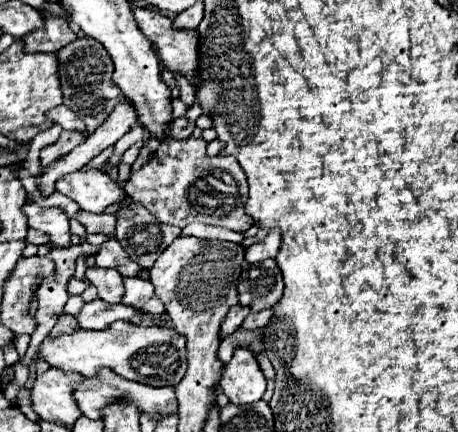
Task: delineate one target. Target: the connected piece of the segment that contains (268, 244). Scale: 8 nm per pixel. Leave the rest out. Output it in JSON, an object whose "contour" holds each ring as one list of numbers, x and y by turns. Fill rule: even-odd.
{"contour":[[272,229,264,241,254,243,246,249,246,261,248,263,258,263,264,261,268,257,276,257,278,249,280,249,280,239,282,239,282,231,280,229]]}

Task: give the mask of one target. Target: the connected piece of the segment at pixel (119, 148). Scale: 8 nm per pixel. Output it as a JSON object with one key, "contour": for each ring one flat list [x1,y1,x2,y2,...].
{"contour":[[136,125,136,127,132,127,116,145,114,145,114,155,110,157,110,163,120,163,120,157,122,157,122,153,128,149,128,147,132,147,134,143,138,143,138,141,144,141,144,137,148,137,148,131,142,127,142,125]]}

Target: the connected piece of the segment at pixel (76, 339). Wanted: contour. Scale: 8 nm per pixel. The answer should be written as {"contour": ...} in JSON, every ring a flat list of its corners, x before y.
{"contour":[[116,321,102,331,76,329,76,333,44,339,42,351,46,361,62,371,76,371,84,377,96,377,102,367,112,369,120,377,144,385,172,385,176,387,186,373,186,339,166,327,142,327,128,321]]}

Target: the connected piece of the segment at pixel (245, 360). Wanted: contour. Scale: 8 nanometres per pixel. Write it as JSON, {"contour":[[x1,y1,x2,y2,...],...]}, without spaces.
{"contour":[[236,349,232,361,226,365,220,387,236,405,248,405,262,399,266,391,266,377,248,349]]}

